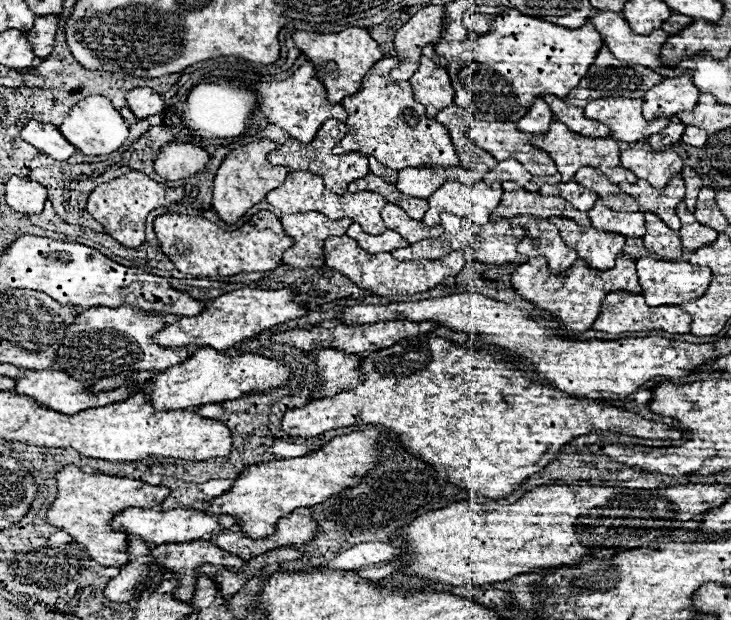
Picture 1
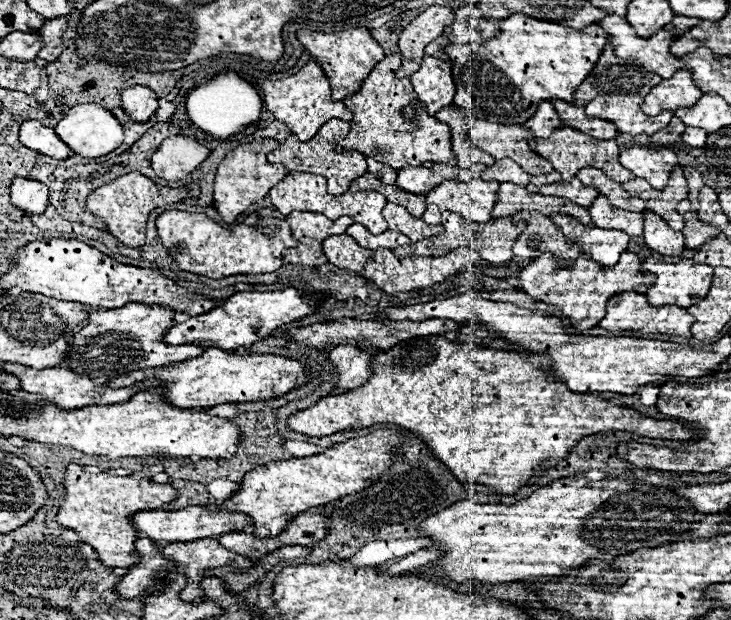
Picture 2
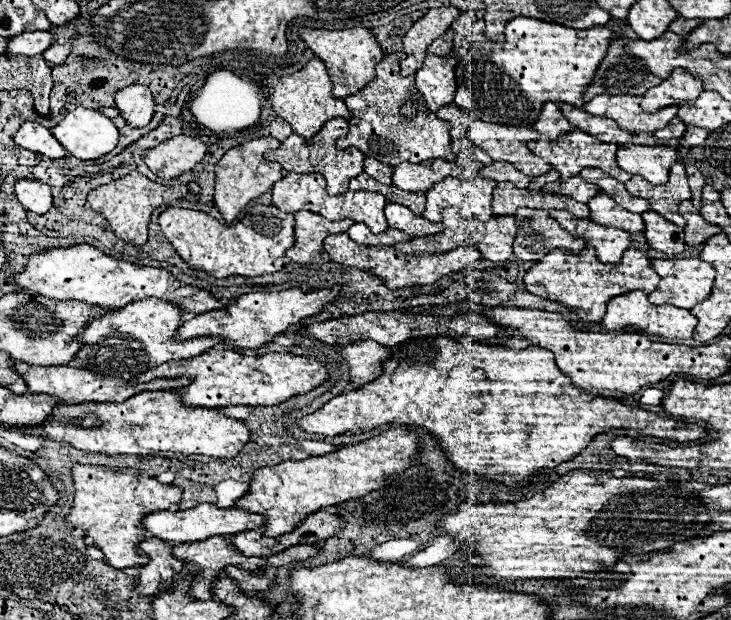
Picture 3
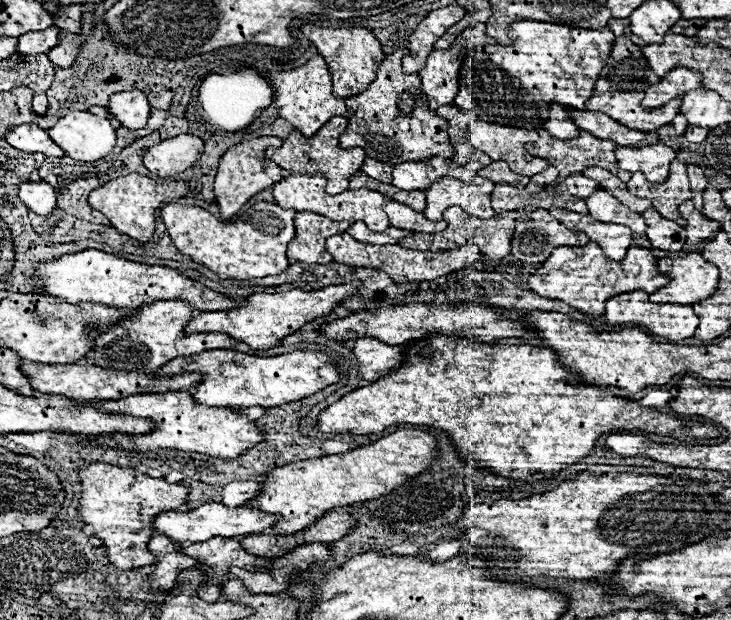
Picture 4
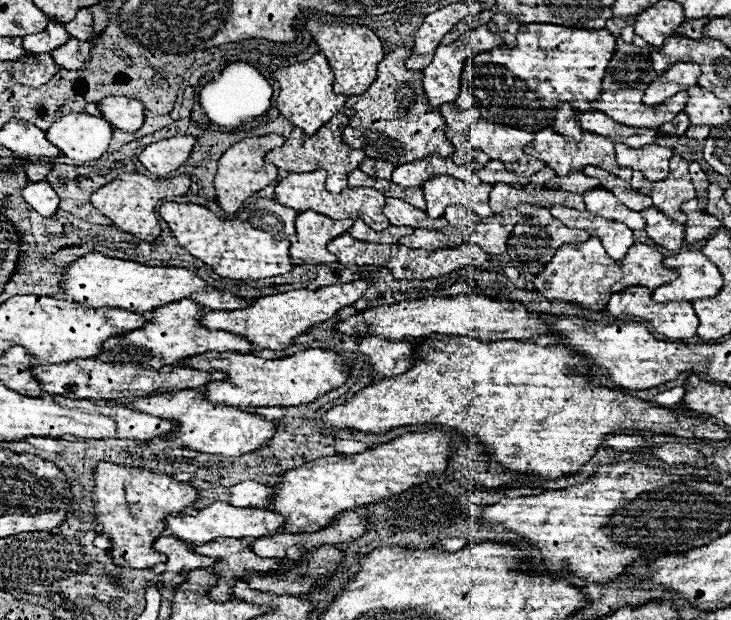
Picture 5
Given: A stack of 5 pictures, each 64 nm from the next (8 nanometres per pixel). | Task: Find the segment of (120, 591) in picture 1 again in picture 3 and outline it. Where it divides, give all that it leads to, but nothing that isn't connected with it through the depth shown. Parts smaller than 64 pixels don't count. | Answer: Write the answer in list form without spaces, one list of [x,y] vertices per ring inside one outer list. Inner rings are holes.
[[[146,538],[140,544],[140,548],[150,556],[150,562],[140,566],[140,574],[136,576],[134,590],[144,596],[154,596],[154,594],[158,594],[156,590],[160,590],[164,584],[168,584],[170,578],[182,570],[184,562],[180,564],[180,560],[176,560],[170,554],[172,546],[166,544],[164,540]]]

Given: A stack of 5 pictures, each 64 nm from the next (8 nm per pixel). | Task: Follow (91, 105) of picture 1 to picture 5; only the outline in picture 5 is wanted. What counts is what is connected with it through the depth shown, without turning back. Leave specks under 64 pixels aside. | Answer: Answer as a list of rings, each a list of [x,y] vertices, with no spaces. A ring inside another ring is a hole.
[[[72,112],[56,120],[46,130],[46,136],[64,156],[76,162],[92,162],[108,152],[112,132],[114,128],[108,120],[86,112]]]

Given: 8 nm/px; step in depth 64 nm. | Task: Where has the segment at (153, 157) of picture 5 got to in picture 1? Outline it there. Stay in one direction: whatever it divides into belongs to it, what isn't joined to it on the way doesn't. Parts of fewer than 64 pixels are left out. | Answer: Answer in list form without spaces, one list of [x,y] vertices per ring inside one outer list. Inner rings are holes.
[[[170,142],[162,146],[154,162],[154,168],[166,180],[182,180],[198,172],[204,172],[208,162],[210,156],[202,148],[184,142]]]

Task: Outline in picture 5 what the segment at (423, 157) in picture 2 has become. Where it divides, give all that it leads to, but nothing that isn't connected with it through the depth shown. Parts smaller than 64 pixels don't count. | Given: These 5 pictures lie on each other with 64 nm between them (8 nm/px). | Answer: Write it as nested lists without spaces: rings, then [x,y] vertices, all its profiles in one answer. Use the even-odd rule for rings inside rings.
[[[394,50],[390,54],[384,56],[384,60],[378,64],[378,76],[372,82],[372,86],[360,94],[360,96],[350,96],[346,100],[346,108],[354,110],[354,116],[350,116],[348,126],[342,132],[342,142],[348,148],[358,148],[364,150],[368,158],[376,158],[376,160],[388,160],[396,166],[400,164],[408,164],[420,158],[426,158],[430,154],[440,154],[440,156],[452,156],[454,154],[454,146],[448,142],[448,138],[444,136],[444,118],[440,116],[440,112],[436,108],[432,108],[428,104],[426,92],[422,90],[422,72],[408,72],[404,66],[404,60],[410,56],[412,50]]]

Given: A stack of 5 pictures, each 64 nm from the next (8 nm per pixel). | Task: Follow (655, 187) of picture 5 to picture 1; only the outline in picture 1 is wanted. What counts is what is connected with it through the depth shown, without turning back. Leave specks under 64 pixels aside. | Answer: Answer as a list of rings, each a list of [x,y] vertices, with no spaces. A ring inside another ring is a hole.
[[[676,176],[672,182],[668,182],[668,188],[662,188],[656,192],[650,184],[644,184],[644,180],[638,180],[636,184],[620,184],[620,190],[630,194],[640,202],[640,212],[670,212],[674,210],[682,198],[684,198],[684,180]]]

